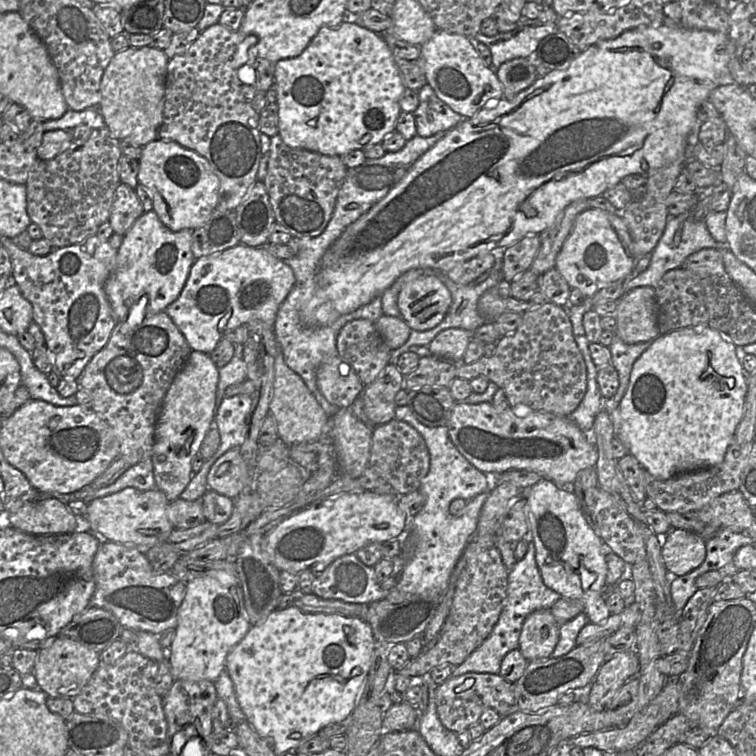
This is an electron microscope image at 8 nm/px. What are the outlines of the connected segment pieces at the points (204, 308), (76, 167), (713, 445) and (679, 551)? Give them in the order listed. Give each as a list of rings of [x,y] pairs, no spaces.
[[[238,244],[196,259],[180,295],[164,312],[183,334],[191,350],[210,354],[224,332],[251,320],[258,319],[274,326],[279,306],[294,283],[291,267],[264,247]]]
[[[104,127],[92,129],[87,141],[73,141],[68,149],[51,160],[36,159],[26,182],[27,214],[31,223],[41,229],[45,239],[53,249],[83,242],[96,234],[101,224],[108,221],[114,195],[121,184],[119,178],[120,143]]]
[[[707,324],[698,325],[681,328],[667,334],[660,334],[634,362],[629,385],[619,404],[621,427],[615,437],[628,448],[628,453],[633,455],[640,465],[656,479],[666,480],[678,473],[711,468],[723,461],[735,431],[743,418],[748,389],[748,373],[744,370],[741,361],[737,357],[736,347],[719,331],[710,328]]]
[[[671,529],[662,537],[661,555],[667,571],[673,576],[681,576],[703,563],[706,542],[692,532]]]

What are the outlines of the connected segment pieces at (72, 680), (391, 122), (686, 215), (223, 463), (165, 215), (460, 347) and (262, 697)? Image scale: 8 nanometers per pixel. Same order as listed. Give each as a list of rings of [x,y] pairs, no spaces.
[[[57,636],[37,651],[33,675],[47,697],[73,699],[88,684],[100,664],[100,653],[68,637]]]
[[[356,23],[323,26],[305,50],[294,58],[279,60],[274,67],[277,92],[278,136],[297,149],[328,156],[343,156],[354,150],[366,151],[393,133],[401,113],[399,100],[405,90],[392,52],[382,34]]]
[[[692,210],[685,211],[677,216],[669,216],[668,213],[667,224],[661,238],[652,251],[648,267],[632,279],[625,278],[627,280],[623,284],[623,294],[626,294],[630,290],[640,286],[654,288],[666,272],[681,267],[689,255],[704,248],[721,250],[723,248],[727,248],[727,243],[720,243],[716,241],[709,233],[705,220],[696,219]]]
[[[239,447],[223,453],[207,475],[208,488],[229,498],[236,498],[247,484],[248,466],[241,456]]]
[[[157,139],[142,148],[138,163],[138,184],[150,192],[152,211],[169,230],[195,230],[208,221],[218,204],[219,179],[204,157],[176,142]]]
[[[447,328],[434,337],[428,349],[436,357],[460,362],[470,340],[471,332],[461,328]]]
[[[287,607],[272,611],[262,622],[251,626],[244,638],[227,654],[225,669],[231,677],[237,701],[251,727],[264,739],[275,754],[294,753],[305,741],[326,726],[341,722],[352,713],[358,693],[365,684],[371,666],[375,640],[370,625],[358,617],[346,617],[340,614],[308,613],[297,607]]]

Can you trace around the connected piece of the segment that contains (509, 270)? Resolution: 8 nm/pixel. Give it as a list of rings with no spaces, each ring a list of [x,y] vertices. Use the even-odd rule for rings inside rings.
[[[528,235],[503,251],[503,279],[511,282],[528,270],[540,247],[539,235]]]

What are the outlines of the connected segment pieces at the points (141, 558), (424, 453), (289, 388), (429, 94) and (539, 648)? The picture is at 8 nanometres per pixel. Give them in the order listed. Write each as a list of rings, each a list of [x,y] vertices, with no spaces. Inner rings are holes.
[[[102,541],[92,563],[95,580],[95,591],[90,600],[90,606],[110,611],[123,628],[134,632],[150,632],[161,634],[169,628],[176,628],[178,609],[184,599],[186,583],[170,572],[158,573],[154,571],[148,561],[145,550],[132,545]]]
[[[396,418],[372,429],[369,467],[392,486],[398,496],[418,490],[429,471],[430,456],[421,434],[406,422]]]
[[[278,351],[274,362],[274,384],[269,413],[275,418],[278,437],[287,445],[316,442],[330,418],[302,378],[286,365],[281,351]]]
[[[428,84],[418,90],[418,96],[419,104],[413,112],[417,135],[429,137],[449,131],[462,122],[462,116],[440,100]]]
[[[550,609],[536,610],[525,618],[518,649],[528,662],[550,657],[559,640],[559,626]]]

